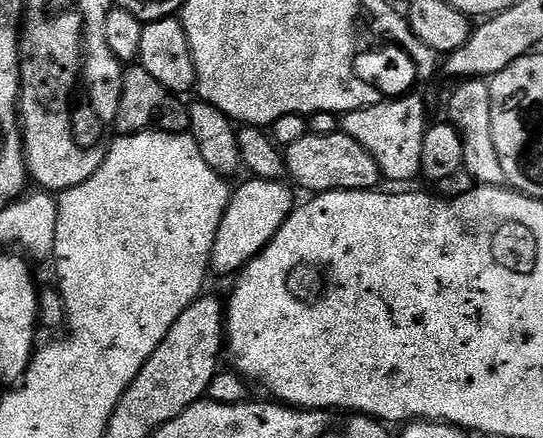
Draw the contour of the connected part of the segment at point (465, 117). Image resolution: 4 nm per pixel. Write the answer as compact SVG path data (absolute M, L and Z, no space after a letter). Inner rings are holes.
M464 78L452 92L448 100L447 123L458 130L458 138L462 138L462 158L465 173L476 179L477 185L485 188L503 188L508 184L506 170L502 170L502 162L498 158L498 149L494 147L494 125L490 118L492 109L492 90L489 81L484 78Z

